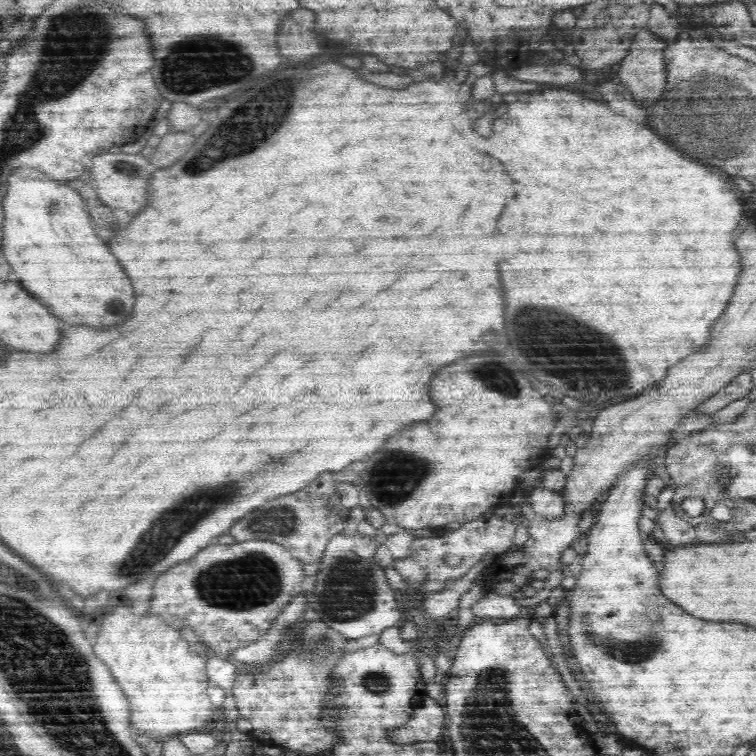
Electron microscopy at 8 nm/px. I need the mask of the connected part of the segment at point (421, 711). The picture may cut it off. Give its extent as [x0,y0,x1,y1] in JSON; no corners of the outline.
[400,698,444,741]

